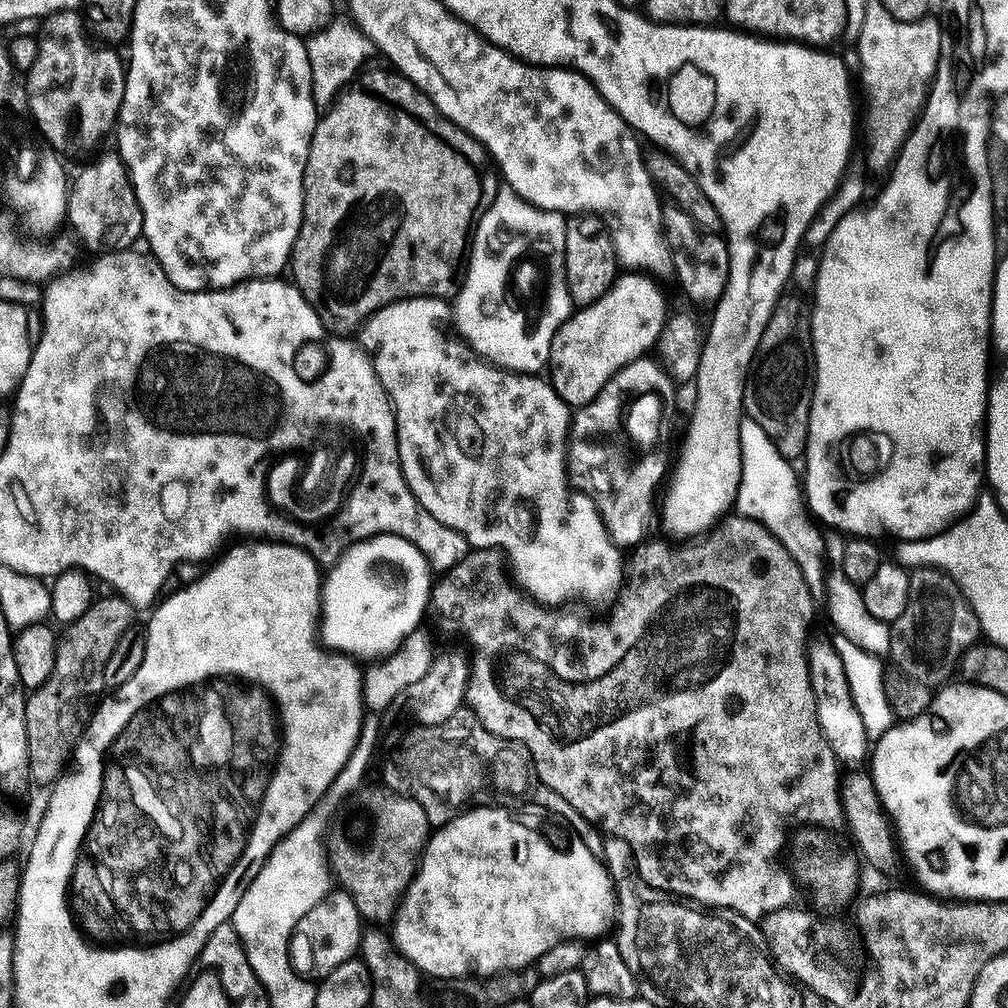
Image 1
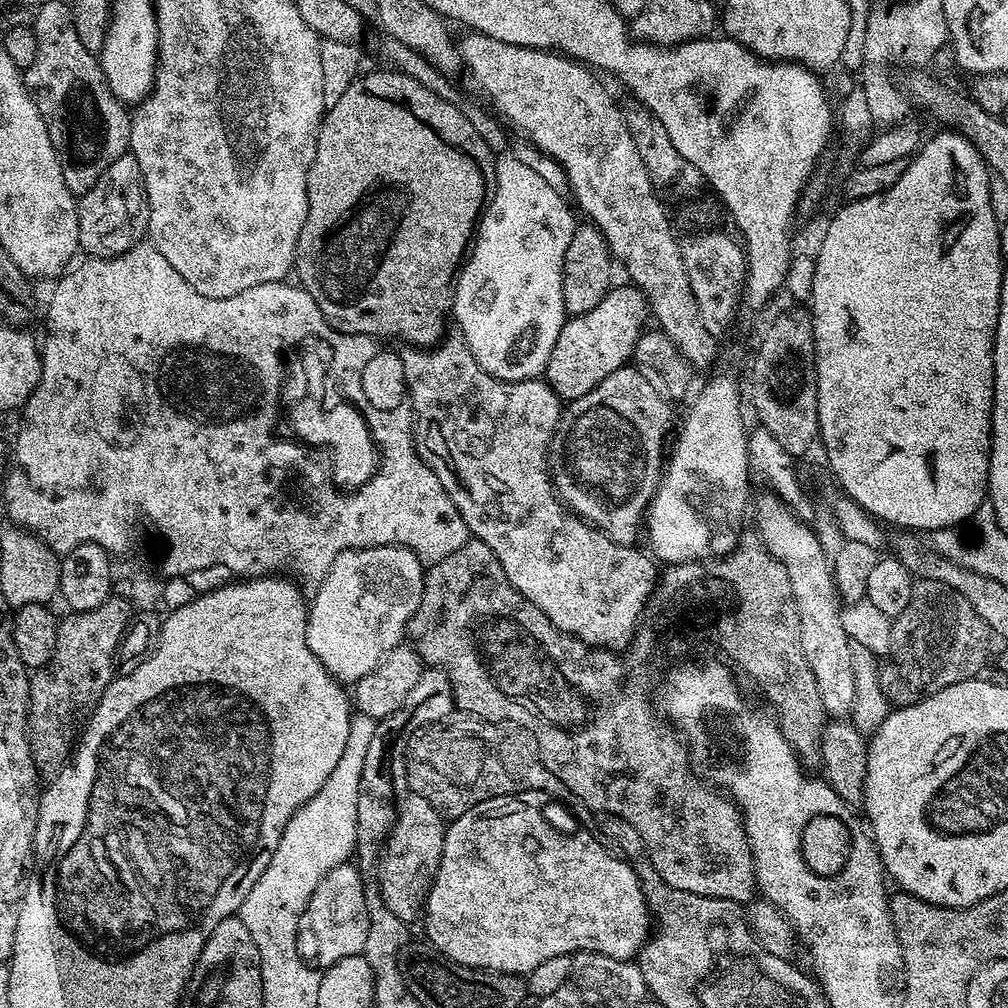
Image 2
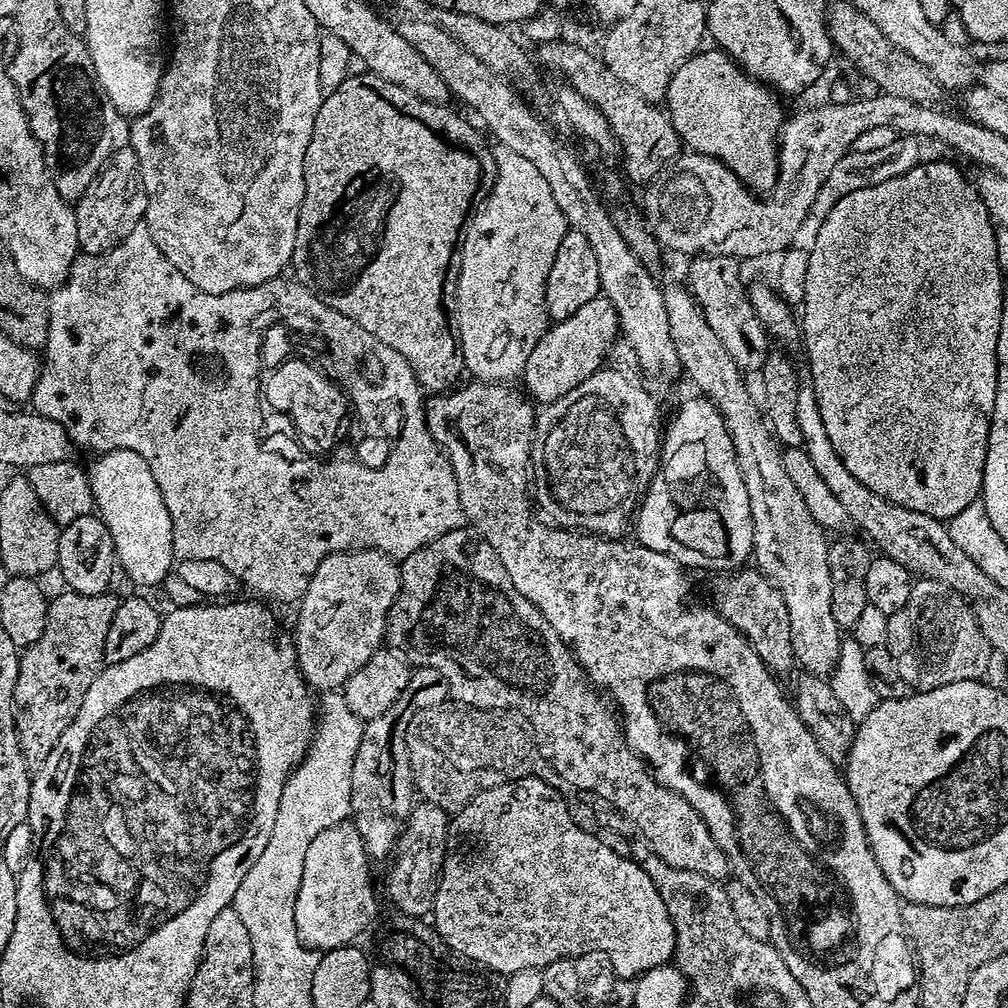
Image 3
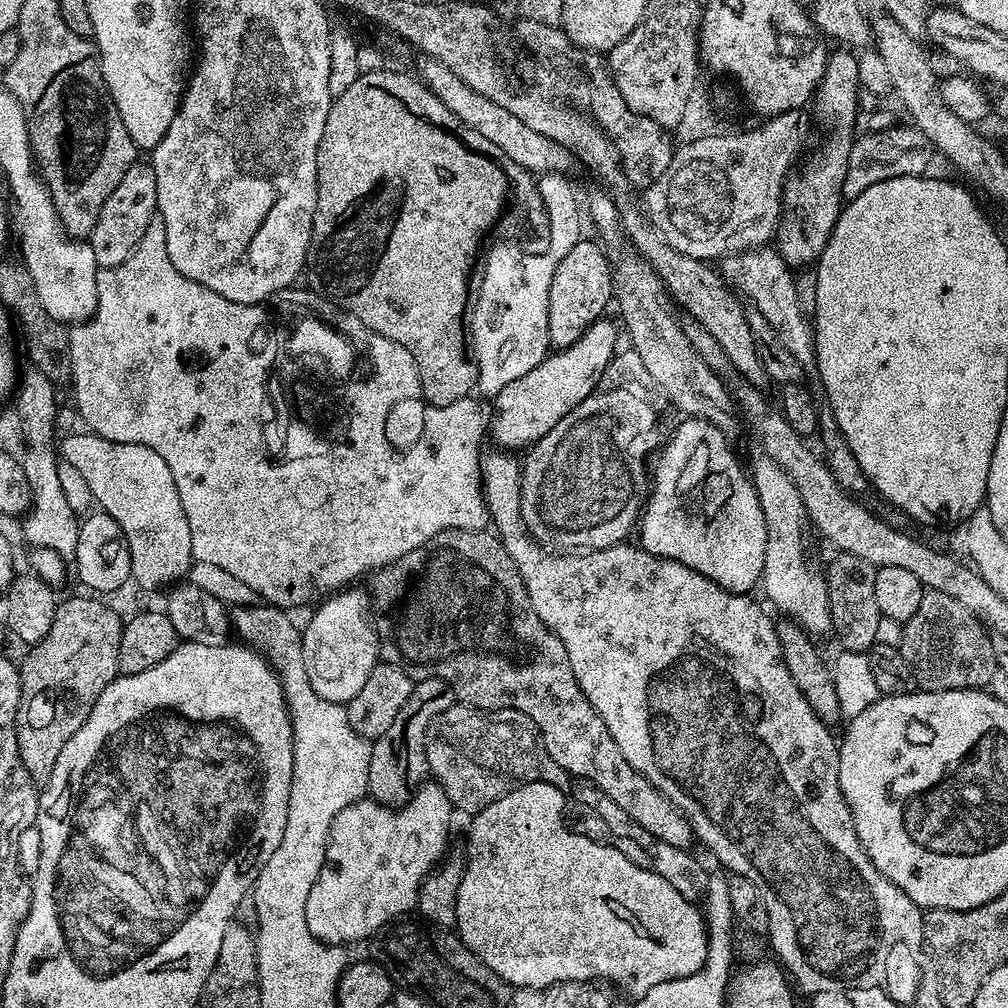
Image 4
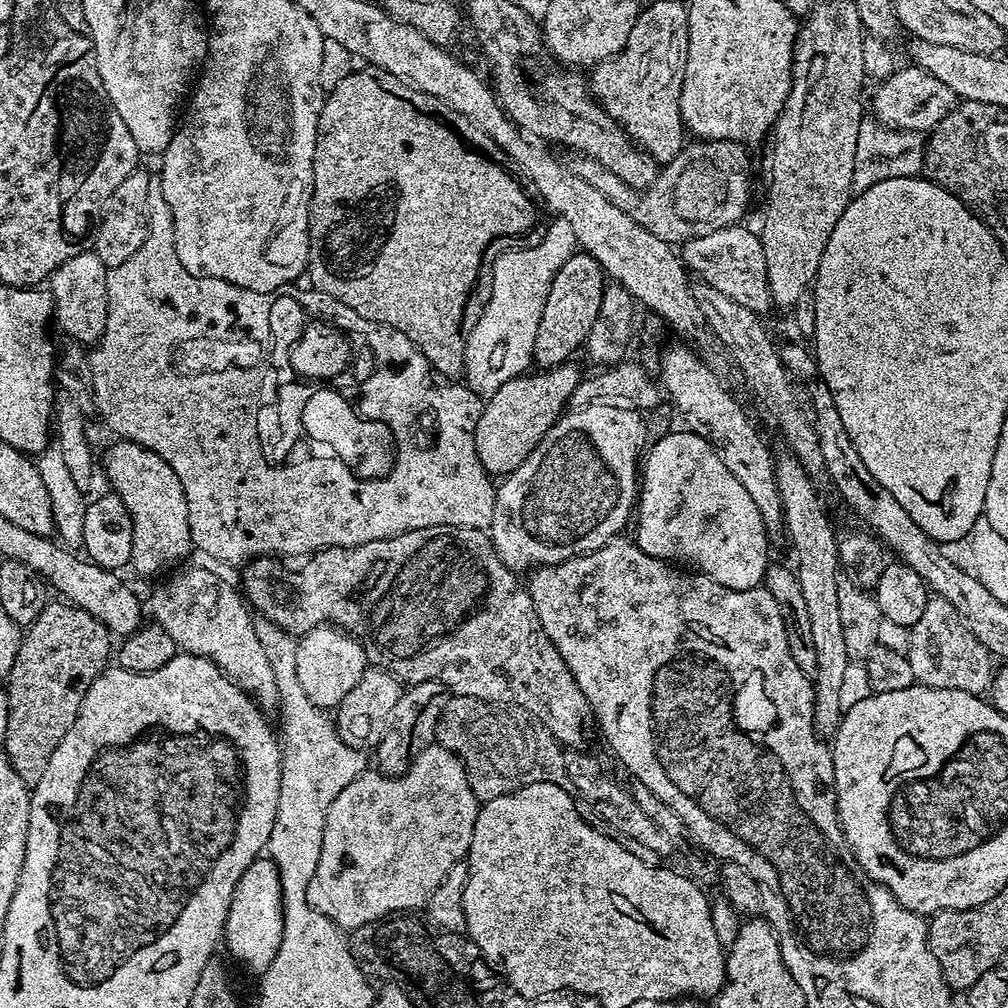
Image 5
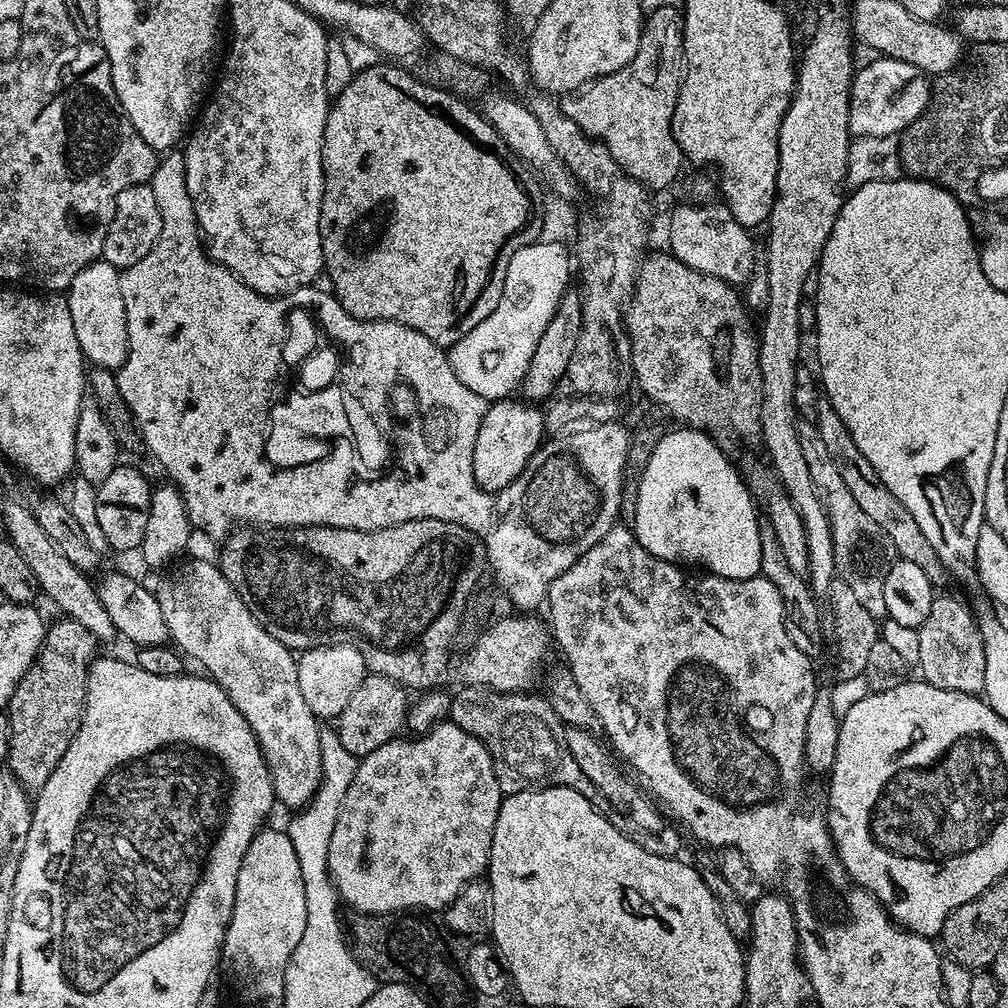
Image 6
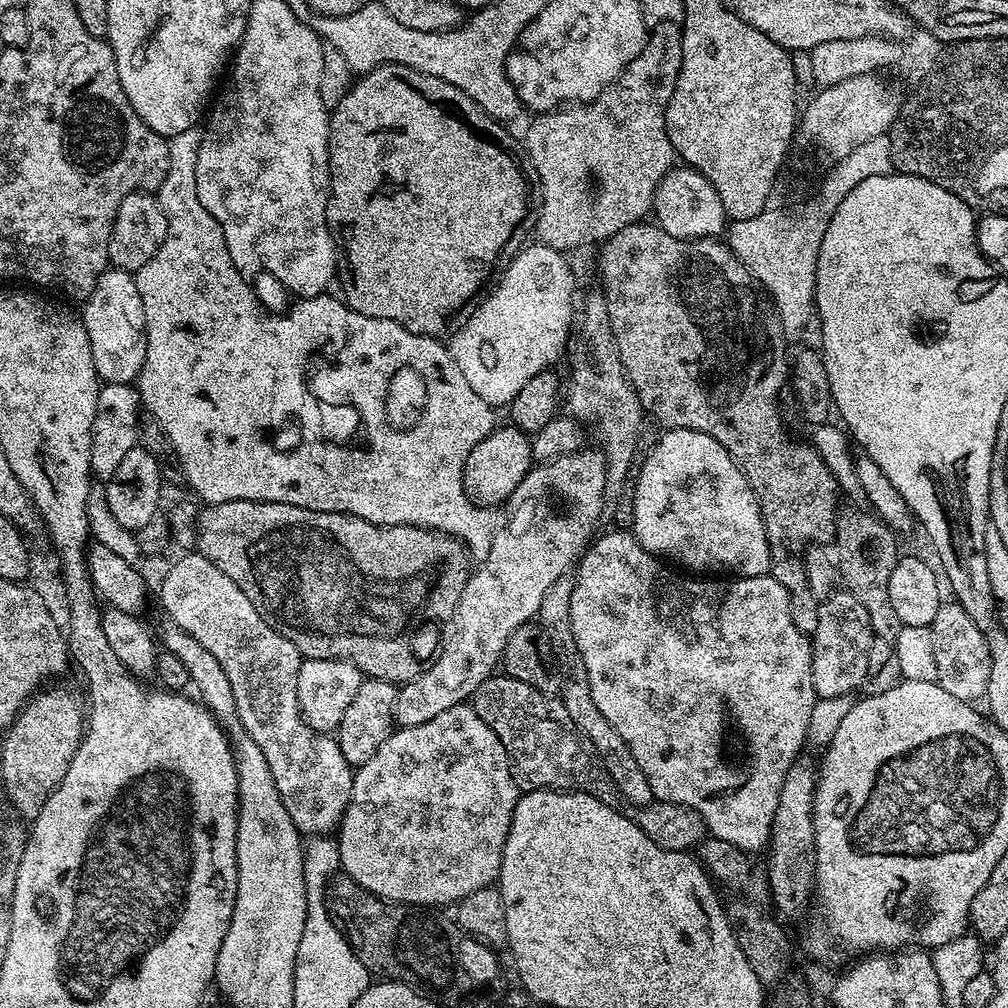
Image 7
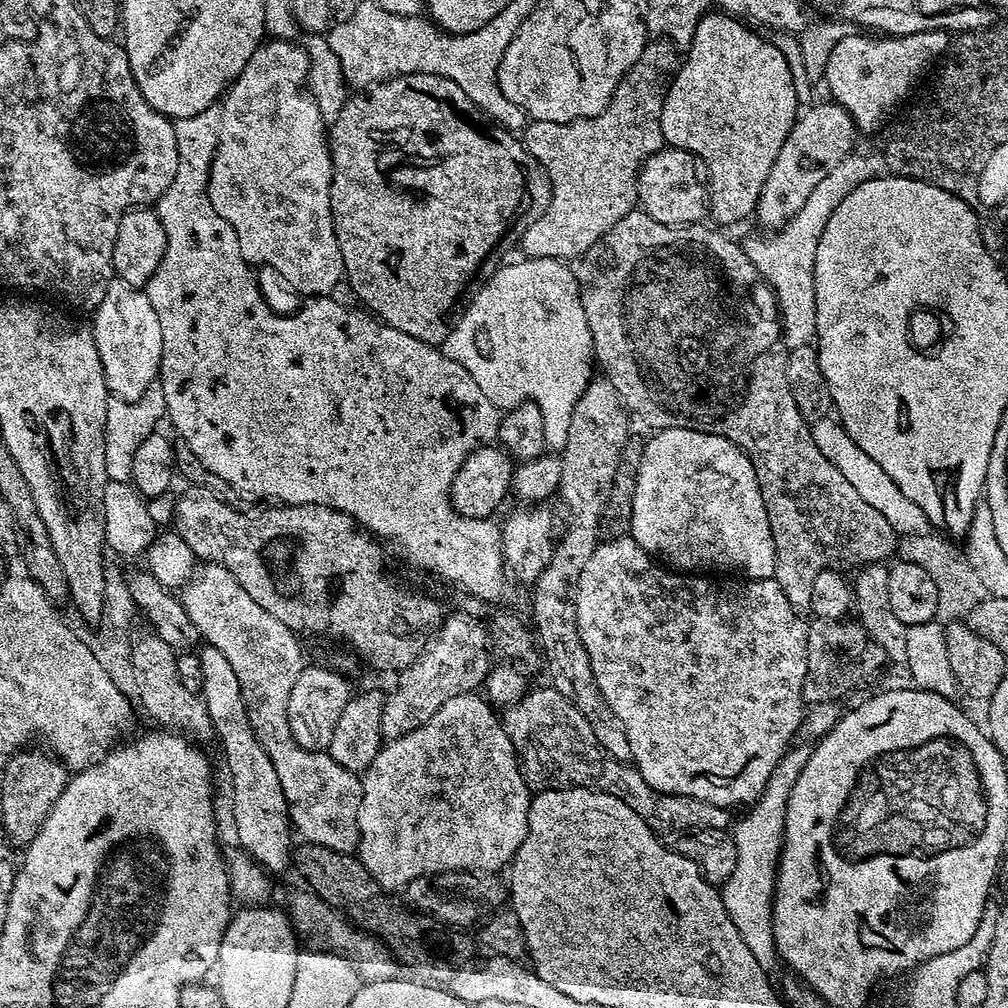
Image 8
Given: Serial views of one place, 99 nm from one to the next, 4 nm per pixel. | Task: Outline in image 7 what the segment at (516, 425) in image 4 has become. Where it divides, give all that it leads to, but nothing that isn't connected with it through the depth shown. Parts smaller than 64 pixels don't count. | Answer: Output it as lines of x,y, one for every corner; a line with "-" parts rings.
511,426
493,427
492,433
474,450
470,450
470,458
466,458
466,466
462,474
462,486
466,490
466,498
482,508
495,509
496,504
507,505
508,499
518,490
518,482
526,478
526,474
534,467
532,457
532,441
529,433

